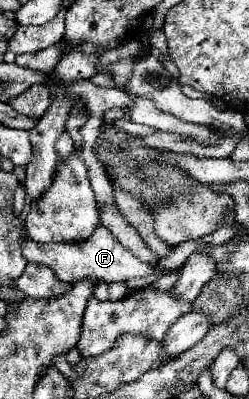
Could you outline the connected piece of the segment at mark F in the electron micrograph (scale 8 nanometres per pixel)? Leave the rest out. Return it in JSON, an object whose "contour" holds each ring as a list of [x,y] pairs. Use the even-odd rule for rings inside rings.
{"contour":[[[99,225],[95,229],[93,237],[89,237],[89,241],[85,245],[37,245],[37,243],[25,239],[23,253],[29,263],[49,265],[57,273],[57,277],[61,277],[61,281],[69,281],[69,283],[79,281],[79,279],[97,279],[97,281],[105,281],[105,283],[125,283],[127,279],[133,279],[133,277],[145,277],[145,275],[159,273],[157,263],[145,263],[139,257],[135,257],[103,225]]]}

